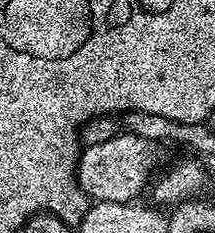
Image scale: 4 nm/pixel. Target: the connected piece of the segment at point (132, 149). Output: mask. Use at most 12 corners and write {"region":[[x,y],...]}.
{"region":[[120,133],[86,146],[90,200],[132,203],[162,166],[162,144]]}

